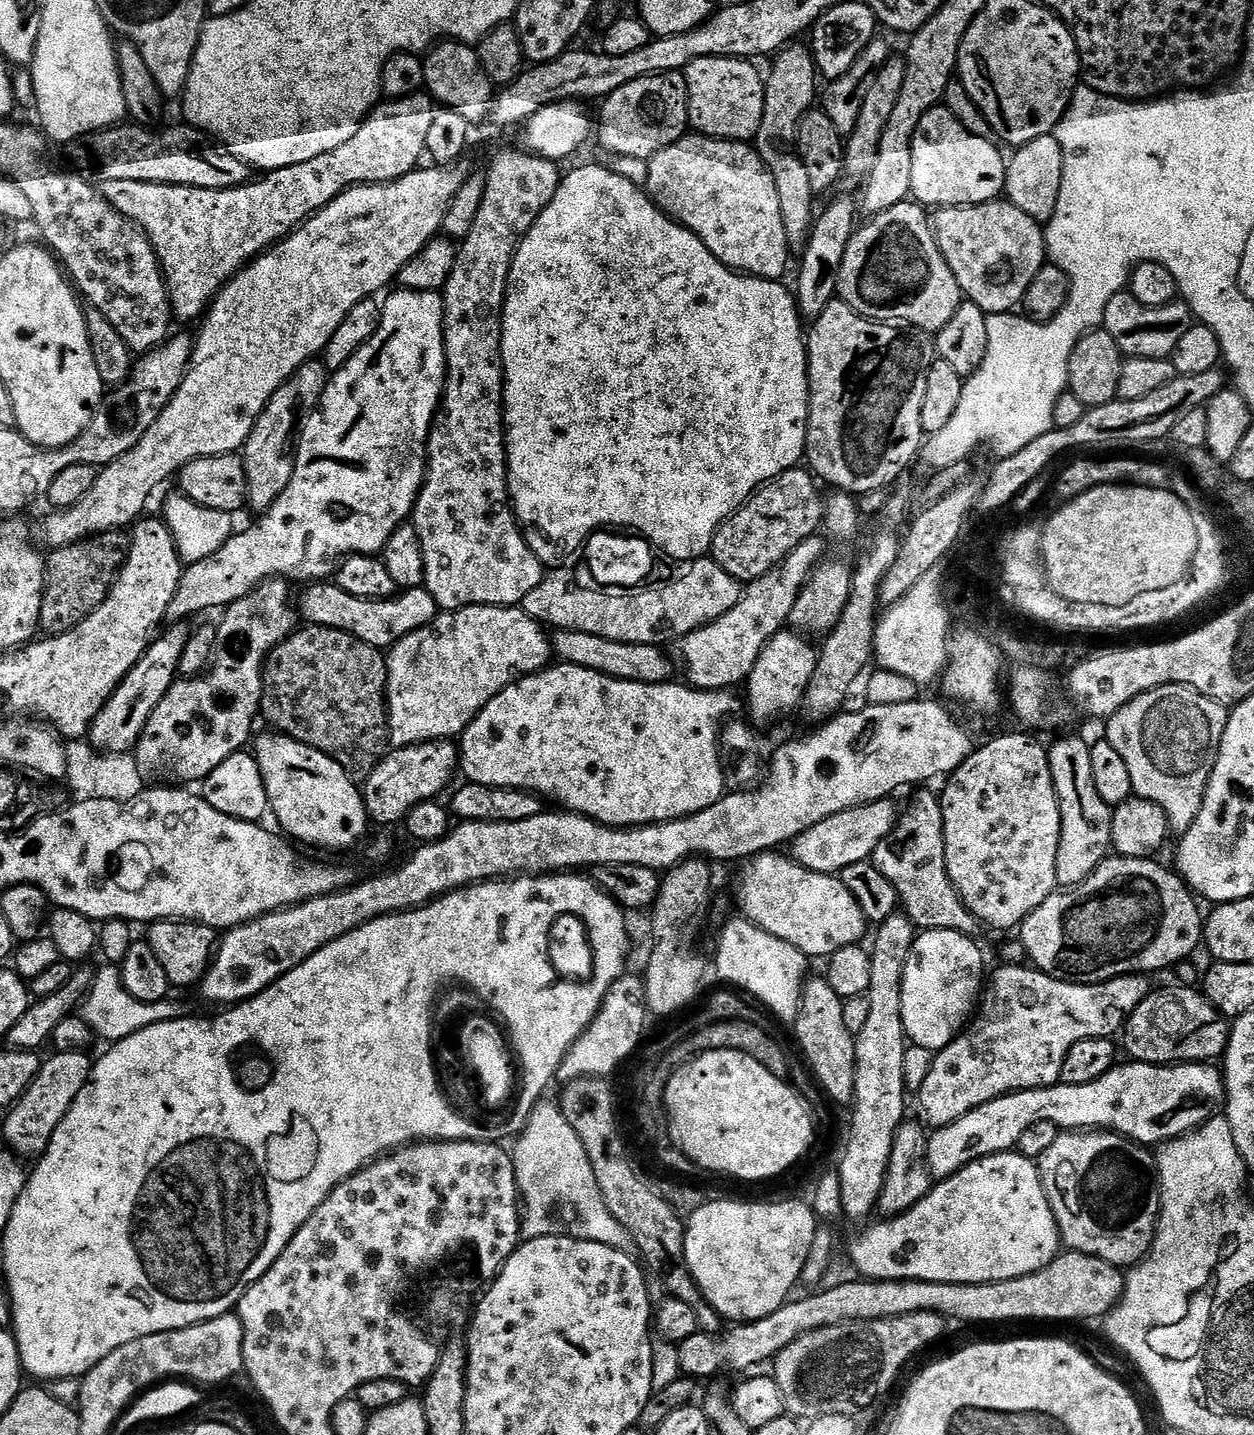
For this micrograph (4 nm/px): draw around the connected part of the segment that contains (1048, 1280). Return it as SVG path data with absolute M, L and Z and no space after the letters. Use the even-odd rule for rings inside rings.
M1064 1250L1042 1269L1022 1277L1022 1322L1032 1320L1096 1320L1108 1313L1124 1299L1123 1268L1102 1258L1081 1252Z

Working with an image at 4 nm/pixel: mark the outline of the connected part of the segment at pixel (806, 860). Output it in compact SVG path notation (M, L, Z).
M891 799L877 800L875 804L862 804L845 812L834 814L796 837L790 845L791 859L811 872L821 872L827 876L846 870L858 862L868 860L872 851L891 836L898 819L898 808Z

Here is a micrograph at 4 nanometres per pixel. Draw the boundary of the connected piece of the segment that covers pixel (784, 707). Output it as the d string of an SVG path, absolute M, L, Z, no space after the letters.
M781 630L772 641L758 654L758 662L754 662L752 672L746 681L748 688L748 708L756 720L776 720L787 712L801 707L804 695L810 686L810 678L814 678L814 670L818 666L817 649L812 649L813 641L805 638L795 630Z

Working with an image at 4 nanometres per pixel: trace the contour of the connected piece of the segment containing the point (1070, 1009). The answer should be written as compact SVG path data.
M1005 963L1003 967L998 969L993 976L991 973L990 979L983 989L982 1007L979 1009L978 1018L973 1019L956 1039L933 1055L930 1074L927 1076L926 1082L922 1082L922 1090L918 1094L920 1116L929 1124L929 1129L945 1128L946 1125L952 1124L958 1118L962 1118L968 1112L975 1110L978 1106L982 1106L991 1100L997 1100L999 1096L1006 1096L1009 1092L1048 1088L1057 1083L1062 1074L1062 1062L1066 1062L1066 1054L1070 1054L1070 1050L1075 1044L1083 1040L1102 1040L1115 1037L1115 1032L1117 1031L1117 1035L1127 1025L1128 1017L1132 1015L1132 1011L1136 1009L1138 1003L1138 995L1136 996L1136 982L1138 980L1136 976L1119 976L1113 980L1108 980L1105 984L1073 984L1067 980L1055 980L1053 976L1047 976L1044 972L1032 966L1024 968L1025 966L1020 964Z

